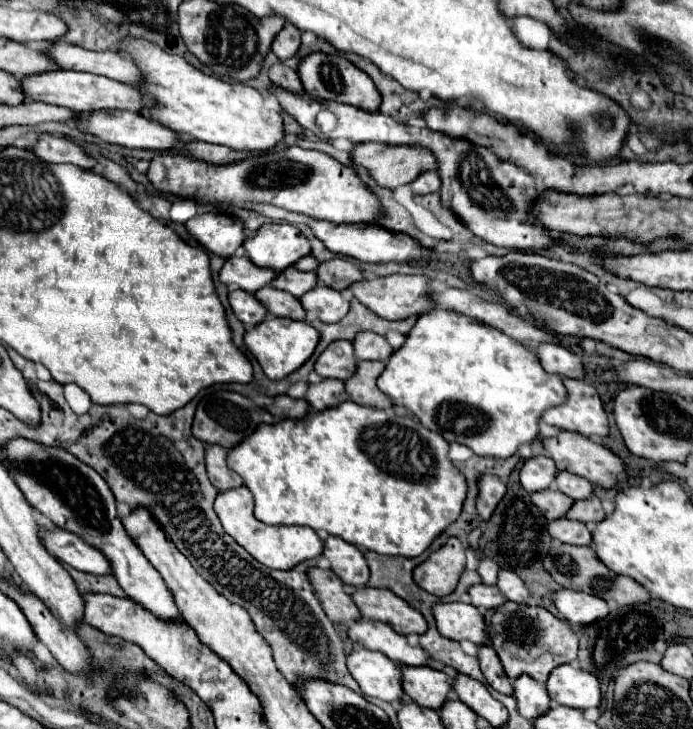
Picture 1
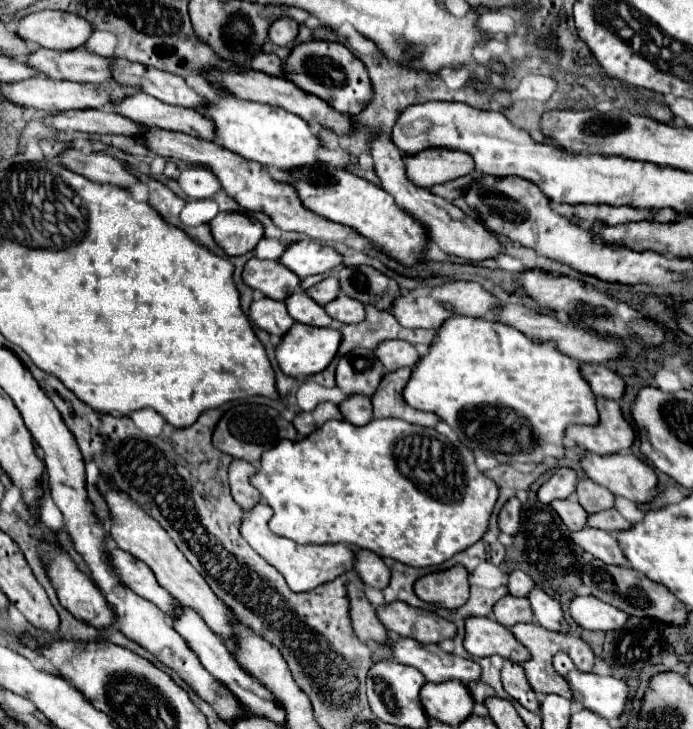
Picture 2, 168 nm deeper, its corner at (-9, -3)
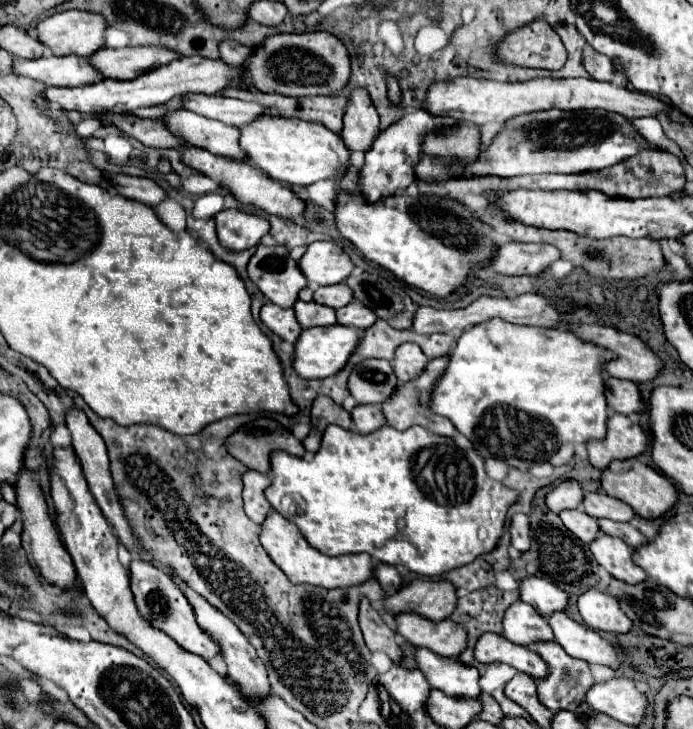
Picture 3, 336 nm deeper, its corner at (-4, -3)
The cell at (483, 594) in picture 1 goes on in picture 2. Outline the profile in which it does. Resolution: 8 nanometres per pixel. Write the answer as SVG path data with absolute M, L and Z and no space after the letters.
M512 594L502 596L494 608L492 614L498 622L502 622L506 628L514 626L516 622L534 622L534 616L530 612L530 602L526 598L516 598Z

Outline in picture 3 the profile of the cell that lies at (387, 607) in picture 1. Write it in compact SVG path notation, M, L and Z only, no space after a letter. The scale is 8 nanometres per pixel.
M399 614L395 622L397 632L415 648L429 648L447 658L459 658L467 648L467 630L453 620L433 624L417 614Z

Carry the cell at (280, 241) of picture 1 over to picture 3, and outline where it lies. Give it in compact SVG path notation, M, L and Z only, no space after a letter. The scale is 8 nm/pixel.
M313 242L299 260L301 270L311 284L331 286L343 282L355 268L349 254L335 242Z

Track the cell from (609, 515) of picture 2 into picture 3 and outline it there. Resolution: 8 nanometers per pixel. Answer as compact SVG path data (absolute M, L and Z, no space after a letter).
M599 520L599 524L601 524L601 530L603 530L605 534L609 534L609 536L617 536L617 538L621 538L623 542L627 542L627 544L633 546L633 548L639 548L641 544L647 542L647 538L645 538L635 526L631 526L631 524L627 524L627 522Z

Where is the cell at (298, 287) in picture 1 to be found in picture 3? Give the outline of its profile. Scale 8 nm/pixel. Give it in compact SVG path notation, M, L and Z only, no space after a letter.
M333 284L329 288L319 286L313 294L313 300L329 308L343 308L353 300L353 290L347 284Z

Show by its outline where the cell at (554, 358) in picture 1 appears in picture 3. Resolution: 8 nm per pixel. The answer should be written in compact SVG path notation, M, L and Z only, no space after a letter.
M605 376L605 386L607 386L605 394L607 394L609 408L613 408L615 412L631 416L631 414L639 414L645 410L645 400L641 398L635 382Z

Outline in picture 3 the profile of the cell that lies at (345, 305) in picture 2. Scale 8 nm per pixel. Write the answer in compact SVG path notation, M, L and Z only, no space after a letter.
M353 300L345 308L337 310L337 322L343 324L343 326L353 326L353 328L359 328L359 330L367 330L369 326L373 326L377 322L377 316L365 304L361 304L359 300Z

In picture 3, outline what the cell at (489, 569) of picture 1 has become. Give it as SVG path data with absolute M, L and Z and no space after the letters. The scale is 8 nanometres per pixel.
M529 576L521 582L521 600L531 604L541 616L551 616L553 612L565 612L569 606L569 594L549 580Z

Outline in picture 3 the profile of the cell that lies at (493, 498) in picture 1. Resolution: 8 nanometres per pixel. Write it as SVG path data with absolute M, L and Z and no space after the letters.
M515 514L511 520L511 544L519 552L527 552L531 546L531 536L529 536L529 518L525 514Z

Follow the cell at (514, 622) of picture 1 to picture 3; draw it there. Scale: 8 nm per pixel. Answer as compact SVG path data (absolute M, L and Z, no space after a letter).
M541 642L541 644L533 644L533 650L537 654L541 654L547 664L551 674L539 682L537 690L539 690L539 700L541 704L545 704L551 712L561 712L561 710L569 710L569 712L577 712L581 704L585 704L585 694L587 690L595 684L591 670L585 662L569 656L557 642Z

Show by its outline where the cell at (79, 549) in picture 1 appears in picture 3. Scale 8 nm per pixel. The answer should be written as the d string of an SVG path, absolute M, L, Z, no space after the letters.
M133 560L131 562L131 592L135 596L135 606L141 614L141 618L145 618L153 628L167 634L175 644L179 644L179 648L183 648L191 654L203 656L205 660L211 660L221 654L219 644L203 628L199 628L193 606L189 604L189 600L185 598L181 588L171 580L171 576L167 576L165 572L161 572L159 568L155 568L149 562Z

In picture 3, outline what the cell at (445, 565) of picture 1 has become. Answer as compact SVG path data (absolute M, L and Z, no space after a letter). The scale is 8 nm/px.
M413 580L399 592L383 598L383 608L391 612L391 616L399 616L403 612L421 614L431 622L441 622L451 616L457 606L457 592L453 584L447 580Z

